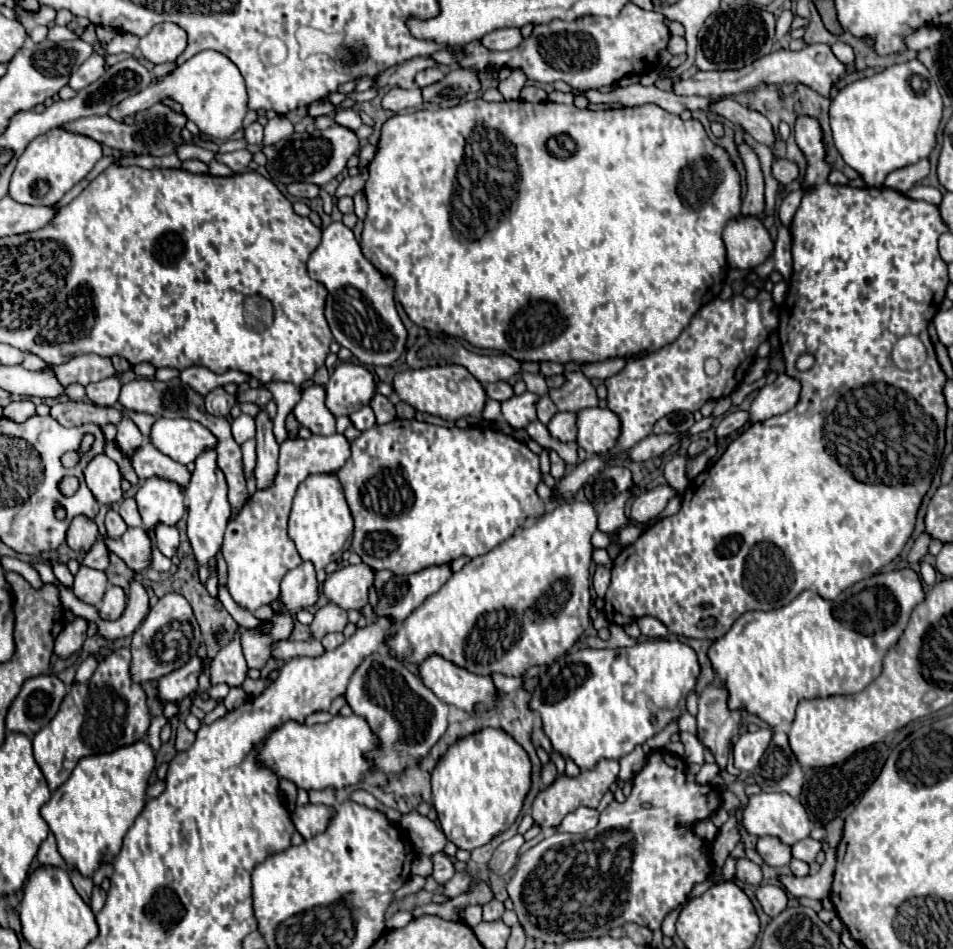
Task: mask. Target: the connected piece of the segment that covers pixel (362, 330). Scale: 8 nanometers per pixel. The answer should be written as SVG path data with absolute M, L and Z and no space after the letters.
M332 222L322 230L322 242L308 258L308 274L328 290L326 320L334 340L348 348L366 366L390 366L406 346L406 328L394 304L394 280L380 274L364 258L352 230L342 222Z

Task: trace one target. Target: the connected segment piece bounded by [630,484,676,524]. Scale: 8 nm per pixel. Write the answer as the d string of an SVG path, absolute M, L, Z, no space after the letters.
M660 484L652 490L642 492L640 496L636 496L634 504L632 504L632 512L630 518L636 522L648 522L650 518L656 518L668 504L670 498L676 496L676 490L668 484Z

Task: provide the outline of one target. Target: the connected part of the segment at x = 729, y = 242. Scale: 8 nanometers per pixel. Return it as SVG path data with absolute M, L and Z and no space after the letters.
M754 216L730 220L724 230L724 246L728 250L728 264L738 270L760 266L774 250L770 232Z

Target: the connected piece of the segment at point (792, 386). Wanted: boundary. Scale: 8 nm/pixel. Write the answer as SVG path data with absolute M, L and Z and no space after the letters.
M780 374L772 384L764 386L754 398L750 406L752 422L762 422L766 418L788 412L792 406L796 406L798 396L800 396L800 380L788 374Z

